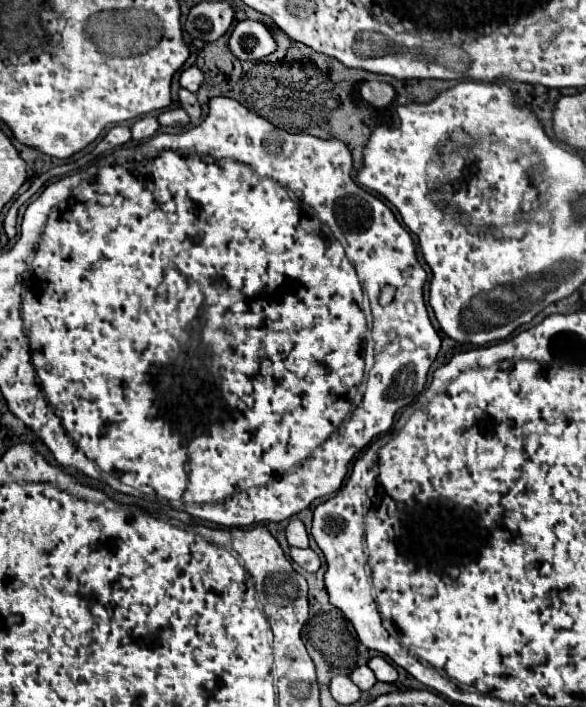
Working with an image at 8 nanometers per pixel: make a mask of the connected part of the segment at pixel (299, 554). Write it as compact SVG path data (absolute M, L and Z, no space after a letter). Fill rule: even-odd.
M291 547L291 559L297 563L297 565L301 565L305 571L311 571L311 573L315 573L317 569L319 569L319 565L321 565L321 561L319 561L319 555L313 551L313 549L297 549L297 547Z

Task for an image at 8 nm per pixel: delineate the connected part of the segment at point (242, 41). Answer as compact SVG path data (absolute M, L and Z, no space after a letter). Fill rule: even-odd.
M239 21L229 37L231 53L241 61L257 61L275 51L275 39L261 21Z

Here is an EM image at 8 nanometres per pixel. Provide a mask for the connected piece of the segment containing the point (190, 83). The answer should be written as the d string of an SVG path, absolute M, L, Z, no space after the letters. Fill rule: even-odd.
M195 65L189 67L189 69L185 69L185 71L181 73L181 77L179 77L179 85L185 87L187 91L193 91L193 93L199 89L201 81L203 81L203 73L201 73Z

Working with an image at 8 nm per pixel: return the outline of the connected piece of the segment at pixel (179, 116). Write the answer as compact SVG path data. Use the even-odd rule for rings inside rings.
M183 109L163 111L163 113L159 113L157 121L159 121L163 127L185 127L187 123L191 123L189 115L187 115Z

